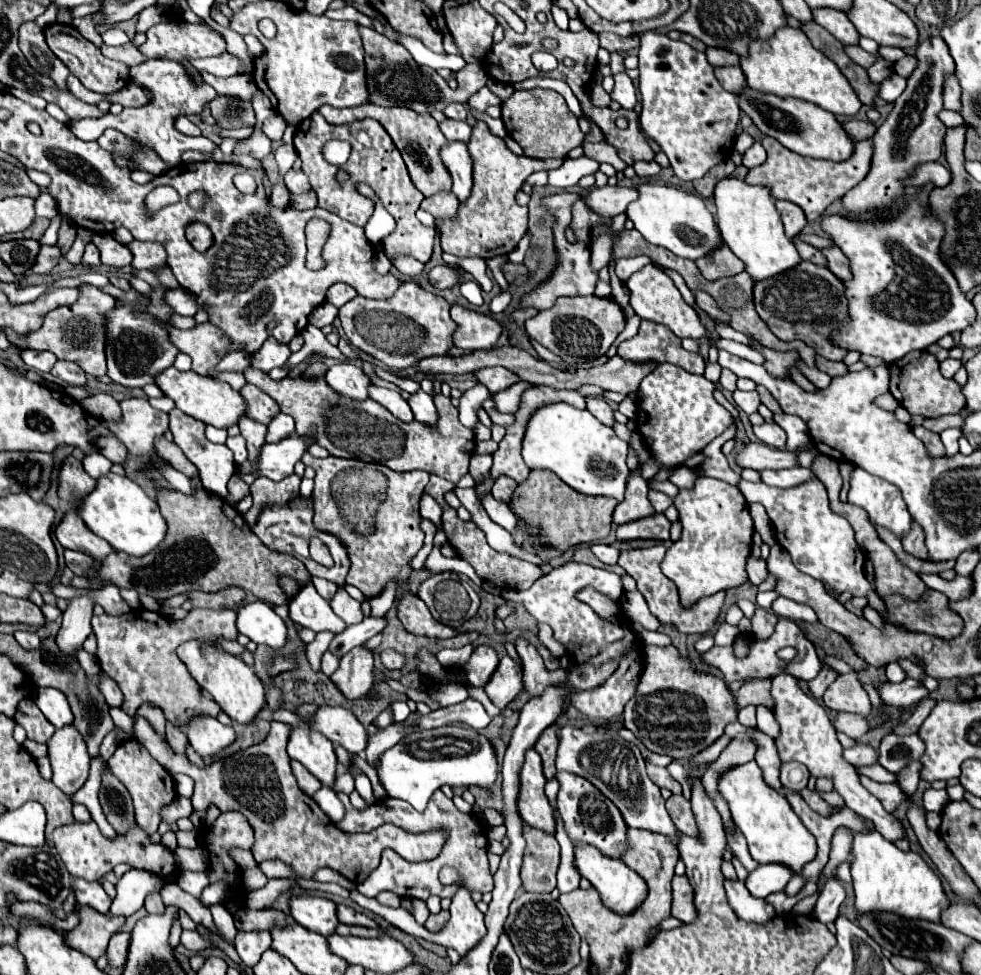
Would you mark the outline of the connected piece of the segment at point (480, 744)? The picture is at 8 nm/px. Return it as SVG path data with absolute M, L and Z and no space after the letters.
M446 725L430 731L414 731L386 749L376 763L378 781L388 797L408 801L416 811L424 811L428 799L442 785L480 785L488 789L498 775L498 763L490 741L466 725Z

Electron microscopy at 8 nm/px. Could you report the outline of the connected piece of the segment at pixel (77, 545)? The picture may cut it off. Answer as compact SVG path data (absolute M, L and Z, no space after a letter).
M66 511L62 521L54 529L56 539L60 541L62 547L82 551L86 555L94 555L96 559L106 559L114 549L110 543L106 543L102 537L94 535L82 519L76 515L76 511Z

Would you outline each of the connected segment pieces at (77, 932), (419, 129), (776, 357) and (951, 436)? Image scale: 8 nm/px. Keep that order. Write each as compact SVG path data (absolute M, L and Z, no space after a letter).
M90 907L76 909L76 915L80 915L82 921L74 931L68 931L64 941L72 949L78 949L92 959L98 959L100 955L106 953L106 943L110 935L114 935L126 921L124 917L108 919Z
M364 103L362 107L350 107L350 109L336 109L330 105L324 105L318 109L330 123L342 125L342 123L352 123L364 117L372 117L376 121L382 123L382 127L388 131L388 135L392 137L394 145L398 147L412 183L416 185L418 191L422 191L424 197L430 197L438 191L450 191L452 189L452 181L450 181L450 173L446 171L446 167L440 161L440 147L444 143L448 143L448 139L442 135L438 121L430 115L430 113L416 113L410 111L406 107L378 107L372 103Z
M750 339L750 341L752 341L752 347L766 357L764 367L766 367L774 377L788 377L788 369L794 367L794 361L798 359L798 353L796 353L796 351L778 353L778 351L770 351L768 347L762 347L762 345L756 343L754 339Z
M946 429L940 433L940 437L942 437L942 443L946 447L946 457L958 453L958 439L962 437L960 429Z

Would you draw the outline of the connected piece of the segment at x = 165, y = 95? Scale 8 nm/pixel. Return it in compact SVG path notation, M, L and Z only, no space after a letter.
M144 61L140 65L134 65L130 69L130 77L136 83L142 83L146 89L152 91L154 99L138 109L126 107L120 115L104 115L100 119L80 119L80 121L70 121L70 131L82 139L82 141L97 141L102 132L107 128L116 129L122 135L126 135L128 139L132 139L136 145L144 147L144 149L152 149L168 167L176 167L180 163L180 155L184 151L197 150L201 153L212 153L214 143L204 136L188 137L176 131L174 127L174 119L178 115L190 115L196 113L200 115L204 103L208 103L212 97L216 97L216 91L202 83L196 85L188 73L184 71L184 67L180 63L174 61Z

